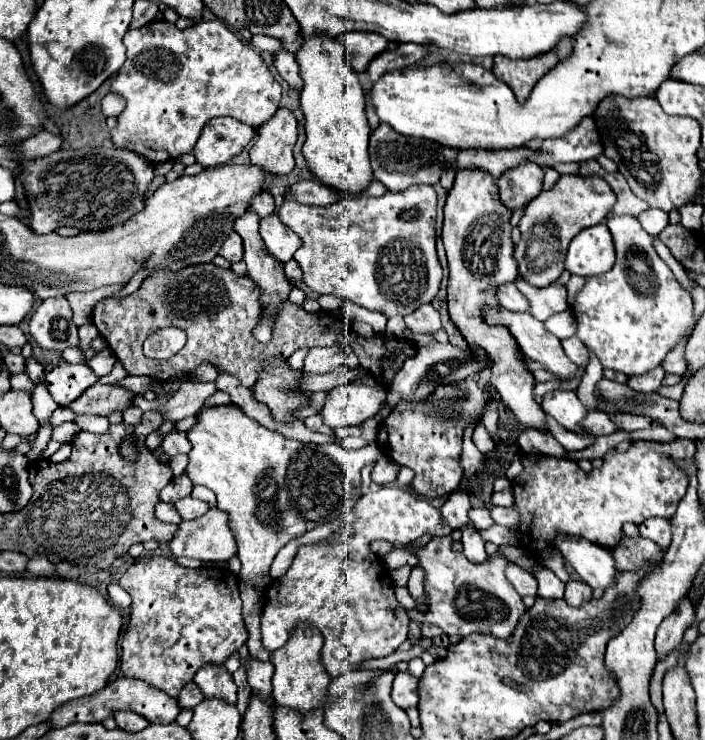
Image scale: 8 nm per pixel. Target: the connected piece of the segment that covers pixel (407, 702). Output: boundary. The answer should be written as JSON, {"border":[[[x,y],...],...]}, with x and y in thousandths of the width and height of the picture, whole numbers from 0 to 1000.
{"border":[[[563,909],[560,920],[557,920],[557,947],[569,955],[589,955],[594,947],[594,936],[591,936],[591,918],[583,909]]]}

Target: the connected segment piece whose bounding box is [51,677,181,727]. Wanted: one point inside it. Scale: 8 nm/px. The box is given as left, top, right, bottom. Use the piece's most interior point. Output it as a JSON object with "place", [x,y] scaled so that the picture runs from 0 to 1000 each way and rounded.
{"place":[221,954]}

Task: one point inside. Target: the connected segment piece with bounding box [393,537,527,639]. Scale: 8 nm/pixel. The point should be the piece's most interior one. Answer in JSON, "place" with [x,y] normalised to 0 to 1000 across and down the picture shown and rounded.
{"place":[658,807]}

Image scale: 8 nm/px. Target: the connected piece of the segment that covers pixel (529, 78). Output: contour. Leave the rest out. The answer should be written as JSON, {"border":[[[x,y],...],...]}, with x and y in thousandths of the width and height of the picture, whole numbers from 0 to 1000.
{"border":[[[799,53],[790,66],[773,72],[770,77],[759,77],[759,80],[748,80],[748,82],[725,82],[719,77],[702,77],[702,88],[699,88],[699,99],[705,107],[716,109],[725,123],[730,126],[733,136],[745,136],[750,131],[750,126],[756,123],[759,112],[770,104],[770,99],[776,99],[779,93],[784,93],[790,85],[801,82],[813,69],[813,61],[807,53]]]}

